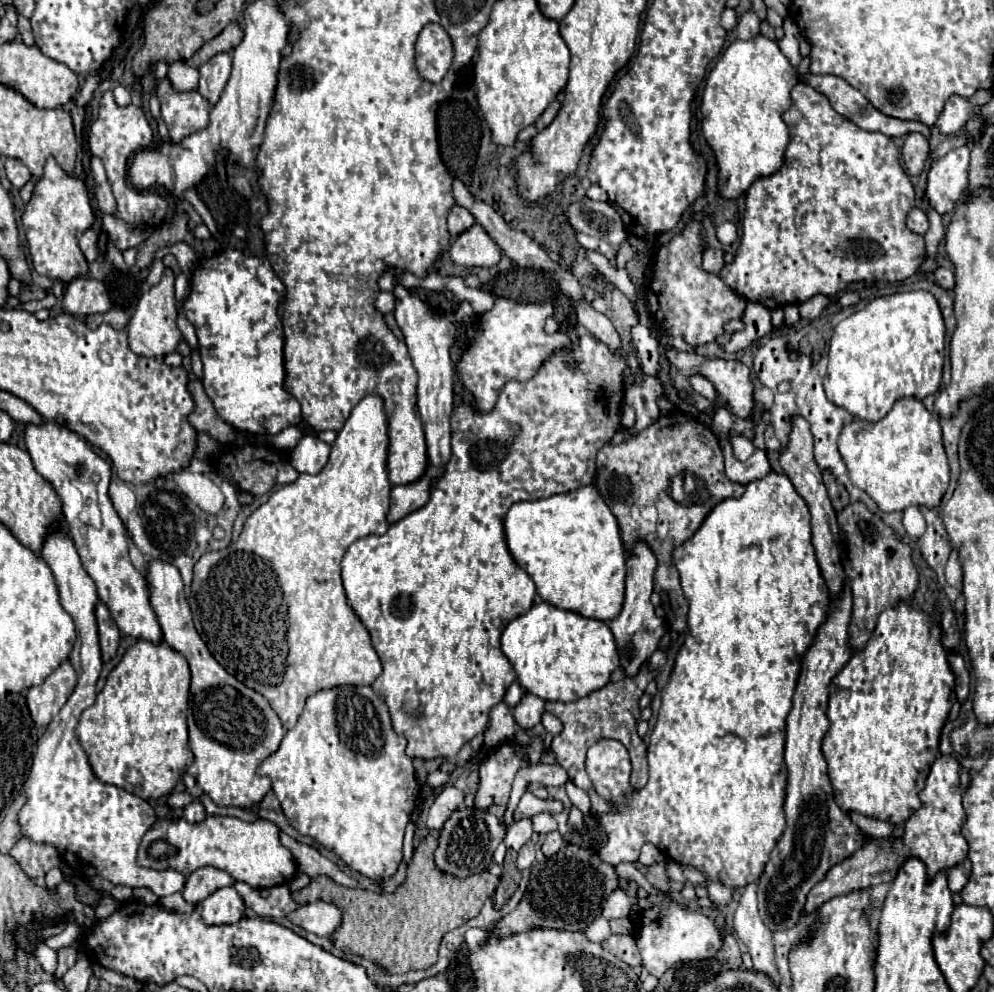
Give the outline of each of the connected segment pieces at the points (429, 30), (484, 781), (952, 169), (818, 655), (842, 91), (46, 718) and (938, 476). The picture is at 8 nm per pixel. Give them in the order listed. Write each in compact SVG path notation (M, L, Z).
M427 24L415 42L415 66L429 82L441 82L453 60L453 44L441 24Z
M533 738L531 746L505 744L495 750L479 768L479 790L475 796L475 806L485 810L491 804L507 804L515 772L525 764L537 764L541 752L541 738Z
M961 146L947 152L929 170L927 198L929 204L939 212L953 212L955 204L961 200L967 188L967 170L969 170L969 148Z
M845 586L841 596L833 602L827 622L819 628L819 634L813 646L803 658L801 676L793 696L793 708L787 716L787 744L785 744L785 768L787 768L787 786L783 810L787 818L787 828L771 852L771 858L765 866L763 876L757 880L759 894L759 912L765 926L771 932L789 930L801 922L803 904L809 890L823 880L823 876L839 864L843 858L851 856L863 844L873 842L867 834L857 828L849 816L833 800L833 788L827 774L827 762L821 754L821 740L829 728L825 716L829 700L829 684L843 670L853 650L849 646L847 626L851 612L851 590Z
M810 57L803 58L801 64L797 66L797 72L803 76L803 80L805 80L809 86L813 86L817 92L825 94L825 96L831 100L833 108L835 108L839 114L843 114L845 118L853 120L859 128L863 128L863 130L867 130L867 132L881 132L881 134L885 134L885 136L905 136L905 134L911 134L911 132L919 132L919 134L923 134L923 136L931 138L931 126L927 126L927 124L923 124L923 122L911 122L911 120L899 120L899 118L887 116L887 114L879 112L857 88L853 88L851 84L847 84L843 78L811 74L811 72L809 72L809 66Z
M67 660L57 670L53 670L43 684L33 686L25 696L33 722L37 726L47 726L53 720L53 716L59 714L61 706L67 702L75 684L77 674L71 662Z
M901 398L893 404L891 412L879 422L853 420L845 424L839 436L839 452L847 464L851 482L865 490L883 512L905 510L909 506L937 508L947 486L949 486L949 464L943 448L939 420L927 412L927 408L917 398Z

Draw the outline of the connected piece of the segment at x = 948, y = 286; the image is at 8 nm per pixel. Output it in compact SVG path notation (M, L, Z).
M937 268L937 270L933 272L933 278L935 278L935 282L937 282L941 288L945 288L945 290L953 290L953 288L955 288L955 274L953 274L953 270Z

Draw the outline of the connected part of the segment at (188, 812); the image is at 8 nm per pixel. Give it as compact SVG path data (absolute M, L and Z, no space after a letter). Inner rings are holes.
M193 802L189 806L185 806L185 820L187 822L199 822L199 820L205 820L205 808L201 802Z

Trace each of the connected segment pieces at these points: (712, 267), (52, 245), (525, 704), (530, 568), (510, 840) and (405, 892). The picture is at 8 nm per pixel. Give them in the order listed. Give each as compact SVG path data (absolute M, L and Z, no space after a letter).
M707 250L703 254L703 268L707 272L719 272L723 268L725 260L723 260L723 252L721 250Z
M49 158L45 164L45 174L35 184L33 198L23 214L23 228L37 274L61 280L65 284L79 276L85 276L89 272L89 266L77 240L87 228L91 228L94 220L95 214L85 184L73 176L67 176L61 166Z
M525 694L525 698L515 706L513 710L513 718L515 722L519 724L519 728L523 730L529 730L533 728L535 724L541 722L541 716L545 712L545 702L539 698L539 696L533 696L533 694Z
M597 476L591 484L565 494L515 502L503 518L503 530L513 560L533 578L537 594L545 602L597 620L613 620L619 614L625 596L625 548L615 516L599 496Z
M523 818L519 822L515 822L509 830L507 830L507 836L505 836L505 846L507 848L513 848L513 850L519 850L533 834L533 824L531 824L531 818Z
M429 834L417 848L407 868L407 880L393 894L379 894L341 886L327 876L317 876L319 900L335 904L343 912L341 926L333 932L335 948L375 962L389 974L425 970L437 962L437 948L445 932L475 918L483 902L495 894L499 878L483 870L465 880L439 872L433 866L433 846L437 834Z

